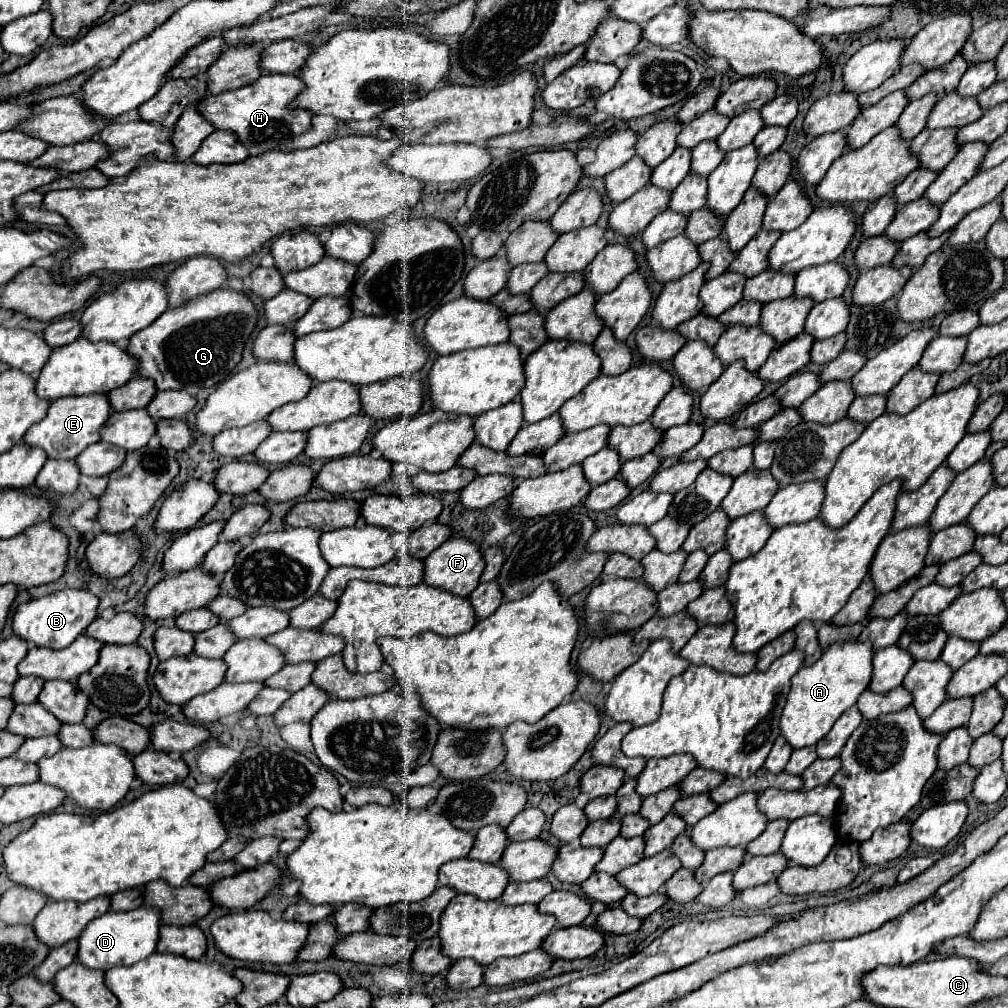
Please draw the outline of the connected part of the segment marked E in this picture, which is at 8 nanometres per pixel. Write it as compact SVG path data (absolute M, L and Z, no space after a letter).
M83 395L83 397L61 397L51 401L45 419L35 423L23 437L29 447L39 447L49 459L75 459L85 447L99 441L99 429L111 415L107 395Z

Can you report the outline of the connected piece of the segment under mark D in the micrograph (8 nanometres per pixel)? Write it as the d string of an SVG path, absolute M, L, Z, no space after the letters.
M139 907L135 911L111 913L93 919L81 931L77 943L77 961L87 969L113 969L121 965L135 965L155 953L155 945L159 939L159 913L153 907Z

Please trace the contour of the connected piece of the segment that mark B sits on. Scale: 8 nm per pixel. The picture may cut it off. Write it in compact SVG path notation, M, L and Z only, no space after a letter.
M63 589L47 597L21 603L13 613L13 633L33 647L65 649L97 617L99 599L83 589Z

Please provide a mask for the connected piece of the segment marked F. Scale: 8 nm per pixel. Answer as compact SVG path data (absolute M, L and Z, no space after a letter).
M449 539L425 559L423 583L469 597L483 573L483 555L467 539Z

